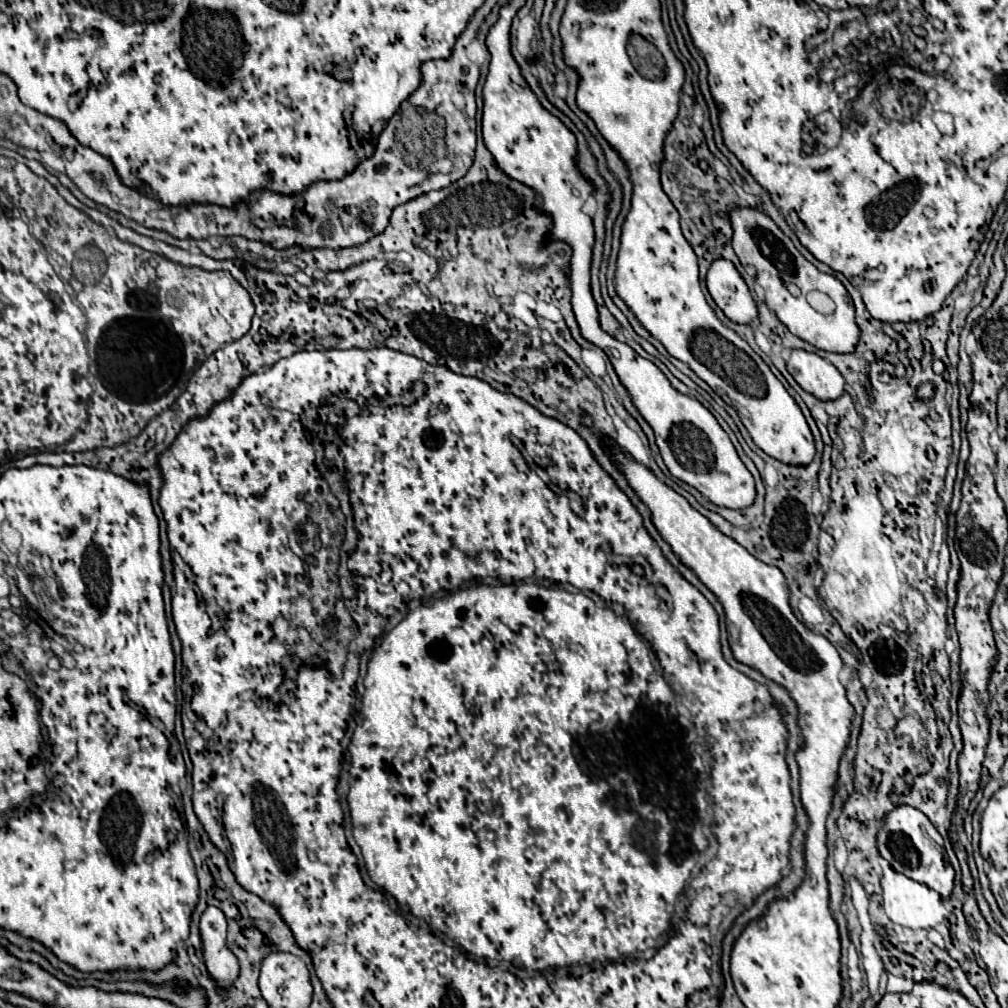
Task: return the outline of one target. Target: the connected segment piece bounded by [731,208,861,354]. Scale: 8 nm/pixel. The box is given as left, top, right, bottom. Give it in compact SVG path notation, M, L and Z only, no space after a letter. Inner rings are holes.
M735 208L731 212L731 224L733 224L733 250L737 252L741 264L751 264L757 270L757 284L765 290L765 302L767 306L777 314L777 318L793 332L797 338L813 344L819 350L837 352L837 354L849 354L859 344L861 330L855 322L855 306L851 302L849 292L845 286L831 274L819 272L795 246L793 242L777 228L777 224L763 212L755 208ZM787 284L797 284L801 290L801 296L795 298L789 294ZM809 290L825 290L825 294L837 302L837 310L831 316L823 316L815 312L805 296Z

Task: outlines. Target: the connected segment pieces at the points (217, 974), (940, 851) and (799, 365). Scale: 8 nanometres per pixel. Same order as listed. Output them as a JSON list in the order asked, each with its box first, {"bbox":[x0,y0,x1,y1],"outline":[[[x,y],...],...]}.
[{"bbox":[199,906,239,990],"outline":[[[209,906],[201,916],[199,930],[201,930],[201,950],[207,966],[207,976],[217,984],[219,990],[229,988],[239,974],[239,960],[225,946],[225,934],[227,934],[225,914],[219,908]]]},{"bbox":[877,806,955,898],"outline":[[[897,806],[895,810],[891,810],[877,836],[877,848],[879,854],[887,862],[891,862],[893,870],[899,870],[899,874],[905,874],[915,882],[923,882],[925,886],[931,886],[935,892],[941,894],[941,898],[951,896],[953,878],[955,878],[953,866],[949,858],[945,858],[941,834],[935,830],[935,826],[921,810],[913,806]]]},{"bbox":[787,350,845,400],"outline":[[[793,350],[787,370],[795,382],[819,400],[837,400],[843,394],[845,380],[841,372],[827,360],[805,350]]]}]

